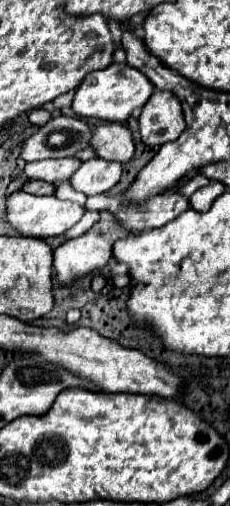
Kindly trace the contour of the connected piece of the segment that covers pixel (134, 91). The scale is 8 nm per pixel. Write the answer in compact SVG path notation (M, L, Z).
M114 62L100 72L90 72L82 80L80 88L76 90L72 110L82 118L98 118L106 122L126 122L136 108L142 108L148 102L152 92L154 92L152 82L140 70L130 68L128 64Z

